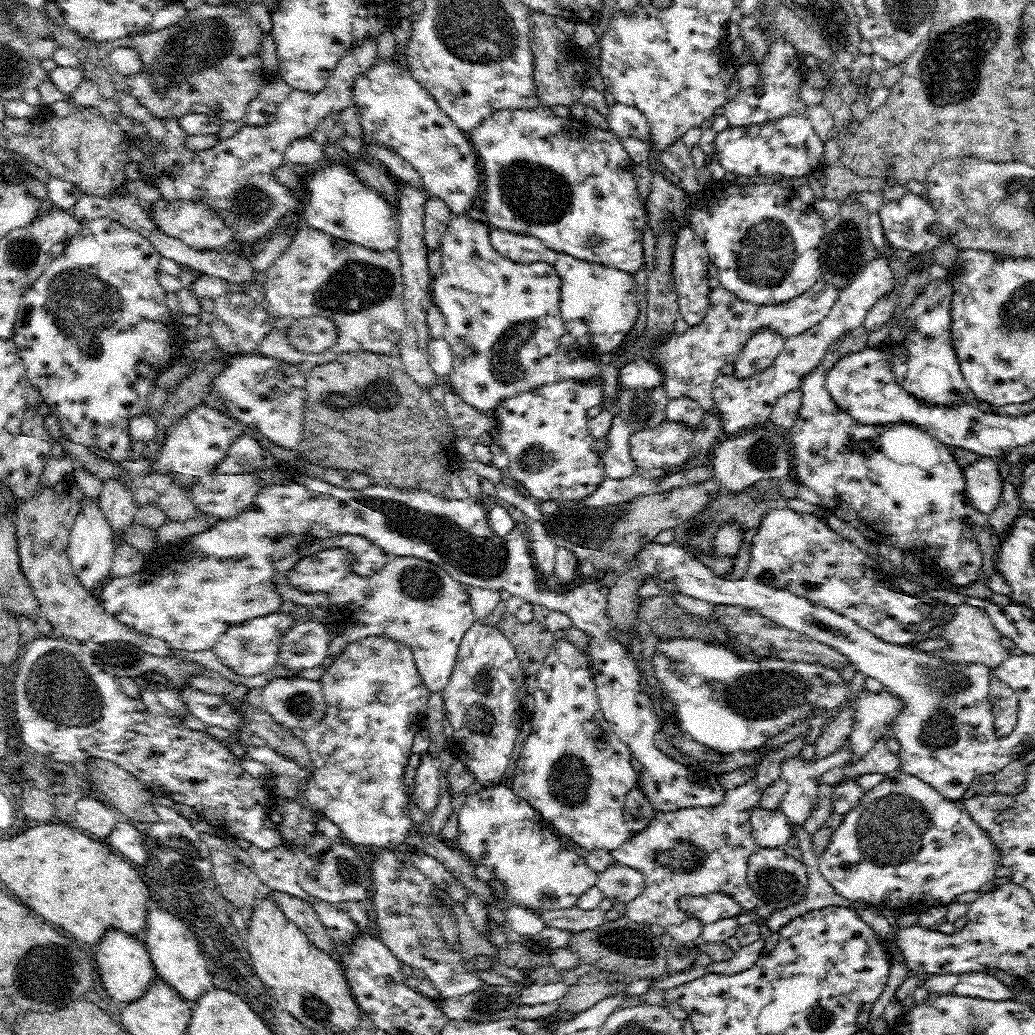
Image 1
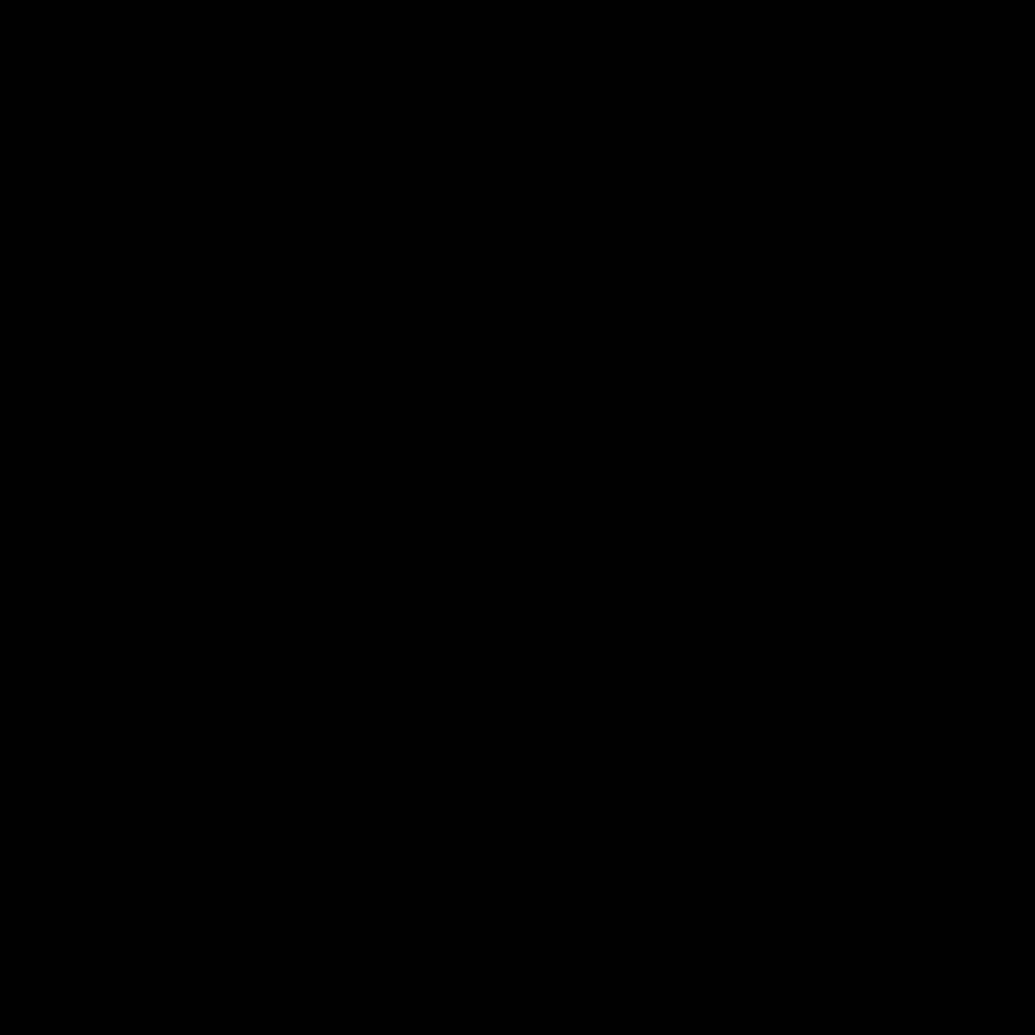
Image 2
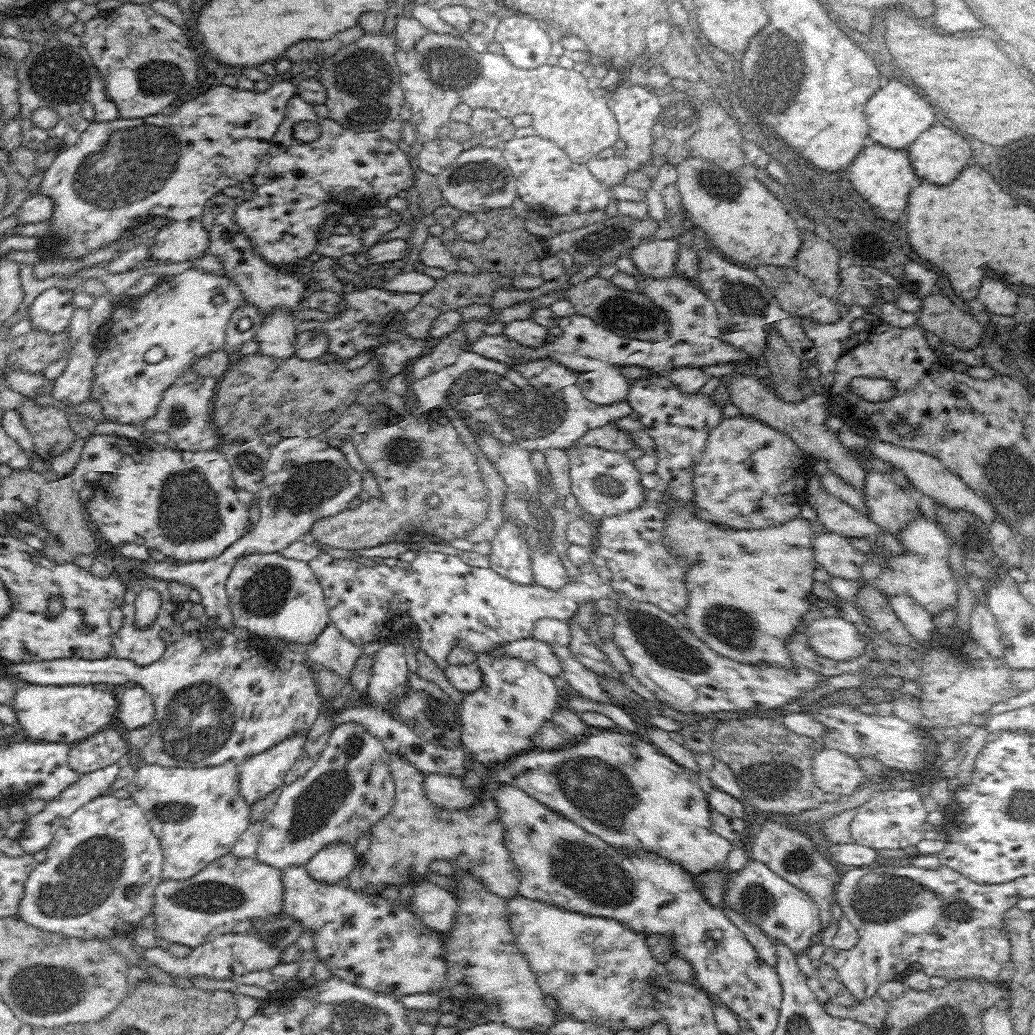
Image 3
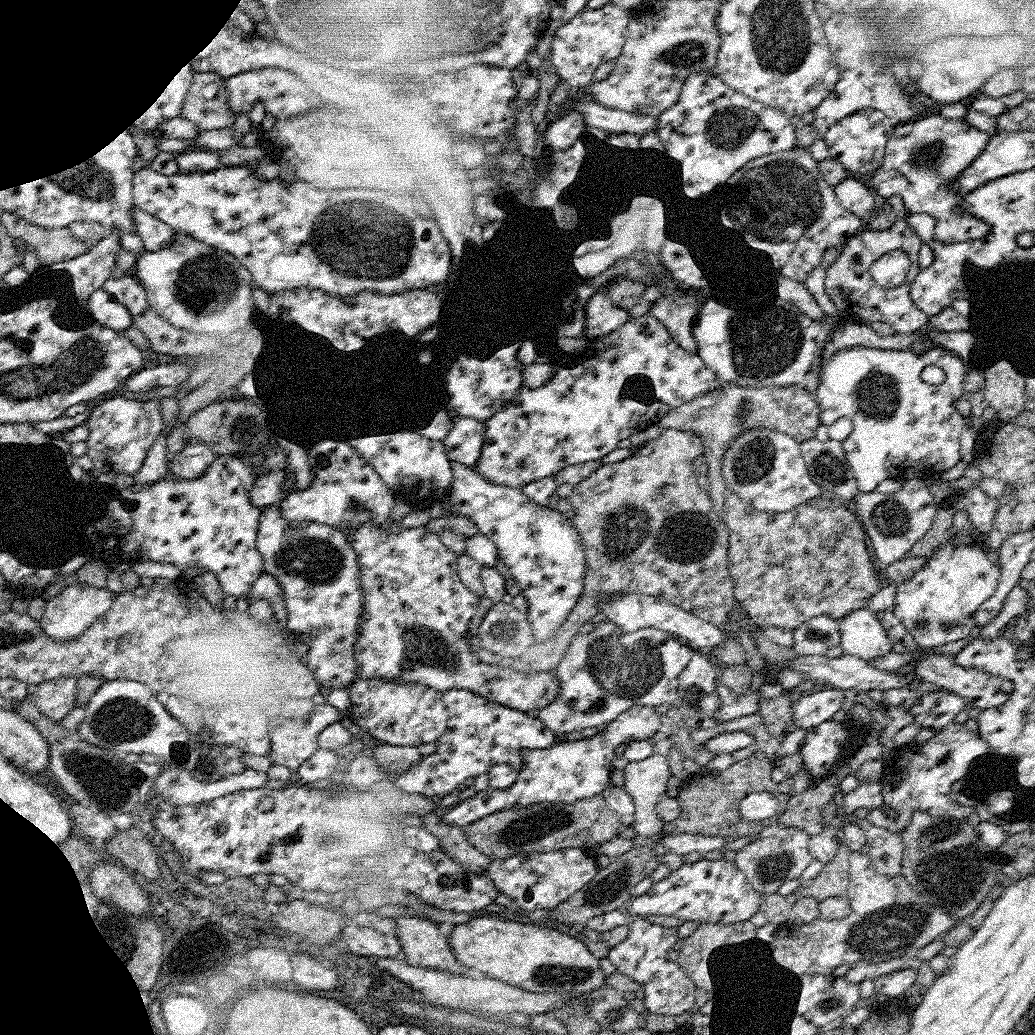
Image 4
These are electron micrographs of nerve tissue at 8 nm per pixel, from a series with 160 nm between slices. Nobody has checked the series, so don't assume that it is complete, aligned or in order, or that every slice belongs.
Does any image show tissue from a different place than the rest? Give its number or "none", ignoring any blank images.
none

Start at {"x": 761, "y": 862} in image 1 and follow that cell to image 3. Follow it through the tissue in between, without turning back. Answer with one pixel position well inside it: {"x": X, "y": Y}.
{"x": 273, "y": 290}

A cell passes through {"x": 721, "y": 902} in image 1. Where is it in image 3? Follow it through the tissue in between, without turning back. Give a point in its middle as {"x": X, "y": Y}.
{"x": 406, "y": 283}

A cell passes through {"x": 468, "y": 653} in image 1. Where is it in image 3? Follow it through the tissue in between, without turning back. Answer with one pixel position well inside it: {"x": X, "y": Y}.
{"x": 604, "y": 484}

